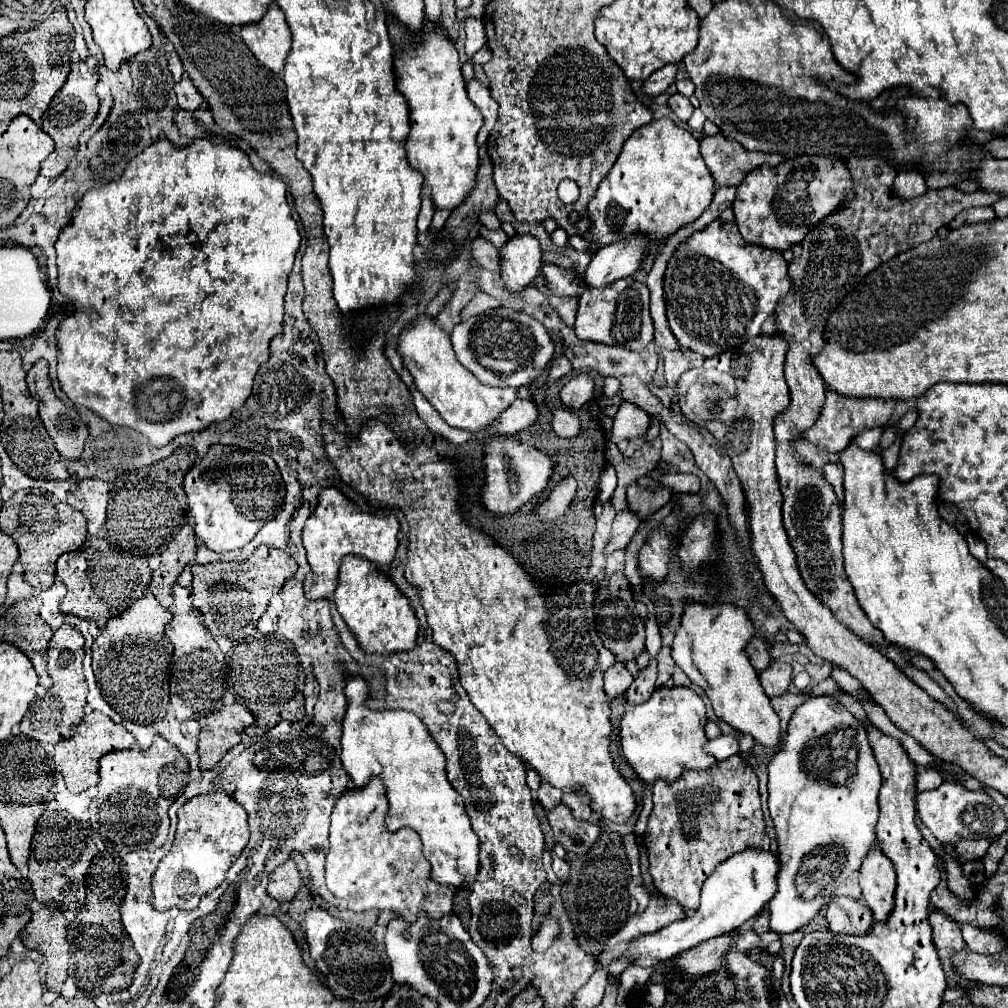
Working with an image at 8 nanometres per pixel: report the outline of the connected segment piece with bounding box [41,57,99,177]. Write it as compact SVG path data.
M85 57L85 59L79 59L79 61L73 61L71 63L71 73L65 81L65 85L61 87L61 91L55 95L55 99L51 101L49 109L45 111L43 115L43 125L41 129L53 137L55 141L55 151L49 155L47 161L41 163L41 175L43 177L59 177L71 157L77 153L77 147L79 147L79 135L93 123L97 111L99 111L99 99L95 95L95 83L97 83L97 65L93 61L93 57Z

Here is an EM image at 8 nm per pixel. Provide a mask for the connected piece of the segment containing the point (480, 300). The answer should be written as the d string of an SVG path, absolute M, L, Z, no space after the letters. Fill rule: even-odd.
M477 293L471 303L461 311L461 319L469 319L469 317L475 317L479 313L485 313L489 309L495 309L495 307L503 307L501 301L497 301L495 297L487 295L487 293Z

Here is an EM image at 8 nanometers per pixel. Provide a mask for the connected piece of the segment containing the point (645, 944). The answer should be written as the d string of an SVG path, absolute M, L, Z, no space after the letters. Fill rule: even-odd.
M749 847L747 851L729 857L703 883L699 909L691 917L685 917L683 921L675 921L655 933L633 939L627 951L619 959L613 959L613 963L607 967L607 983L619 985L621 973L631 965L655 967L657 963L667 961L707 939L737 931L743 923L755 919L765 909L769 899L777 893L777 873L779 873L777 853L763 851L759 847Z

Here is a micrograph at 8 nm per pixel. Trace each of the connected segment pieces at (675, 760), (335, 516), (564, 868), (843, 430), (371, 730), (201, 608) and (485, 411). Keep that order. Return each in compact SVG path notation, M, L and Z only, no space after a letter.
M659 687L653 695L641 703L627 707L621 719L621 743L629 765L637 771L639 779L653 785L655 779L671 783L679 779L685 769L707 769L717 763L717 759L703 751L707 743L705 727L705 703L689 687Z
M337 487L323 489L319 493L317 509L307 519L301 539L307 551L307 561L311 571L303 581L307 599L331 599L337 583L339 563L345 555L357 555L371 561L377 569L389 565L397 551L399 521L393 517L377 517L373 513L363 513L353 501L349 501Z
M553 857L553 871L555 871L555 875L557 875L561 881L567 881L567 877L569 877L569 863L567 863L565 859Z
M827 387L825 403L821 407L819 419L809 431L805 431L803 439L813 443L813 445L817 445L819 449L825 449L825 451L831 451L831 453L839 453L853 441L853 437L857 433L861 433L865 429L871 429L871 427L883 427L885 423L889 423L893 409L895 409L895 399L845 397L845 395L839 395L837 391Z
M347 677L345 685L347 695L347 713L343 719L343 735L341 735L341 763L345 773L351 777L357 789L363 789L371 777L379 777L387 801L389 811L385 815L385 825L389 833L395 833L403 827L409 827L419 833L423 843L423 855L431 863L431 881L449 887L453 891L459 891L463 887L471 887L477 879L479 871L479 837L475 835L469 817L465 813L463 799L459 793L451 787L445 775L445 755L439 751L439 747L433 743L431 735L427 735L427 727L419 723L419 717L409 711L371 711L367 709L365 701L369 699L369 685L363 677Z
M259 547L245 563L215 563L207 565L207 577L197 577L201 581L193 583L193 603L195 611L203 615L203 623L207 623L207 629L215 631L215 635L255 635L255 621L259 615L269 605L271 595L279 593L285 581L291 579L297 571L297 563L291 555L287 555L281 549L269 549L269 547Z
M419 315L415 327L405 327L399 339L399 355L403 357L405 369L413 375L417 389L437 409L443 421L451 427L477 433L489 427L515 399L515 389L501 389L483 385L473 373L469 373L455 357L449 335L429 315Z

